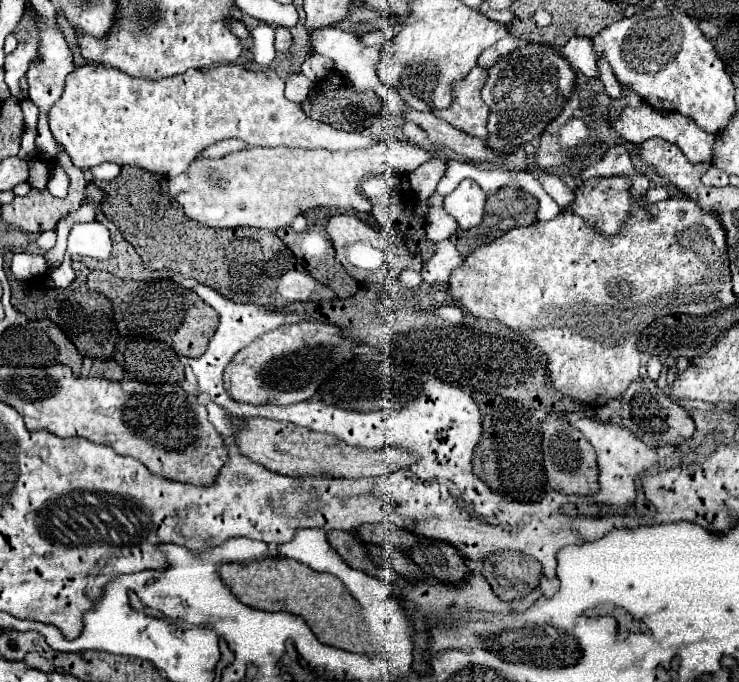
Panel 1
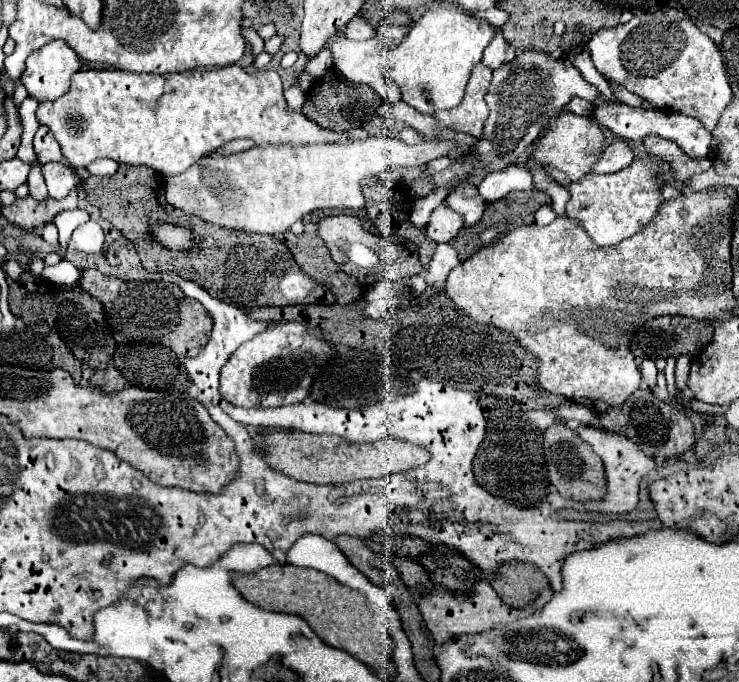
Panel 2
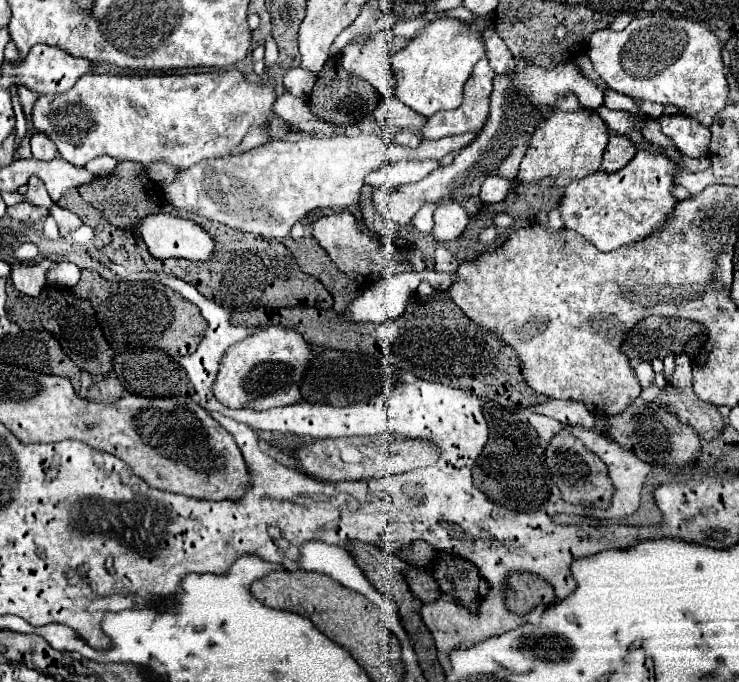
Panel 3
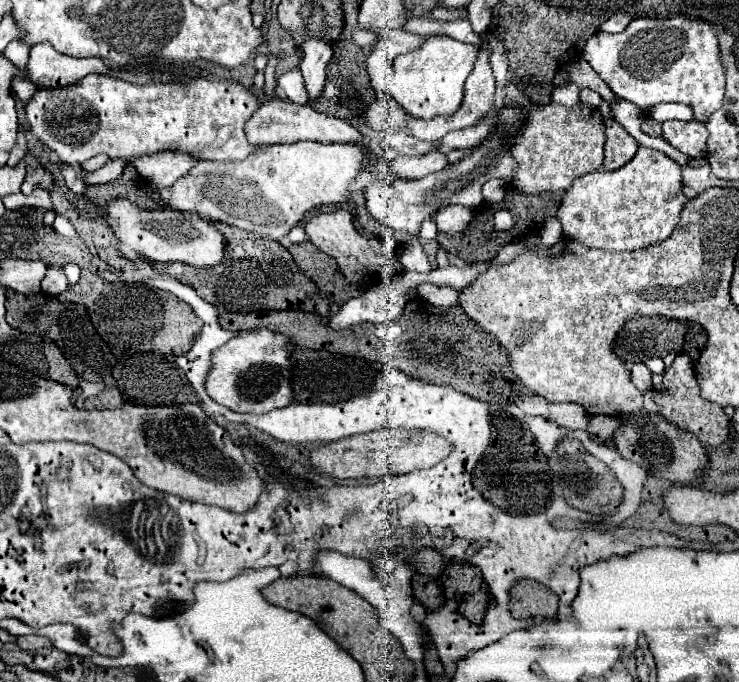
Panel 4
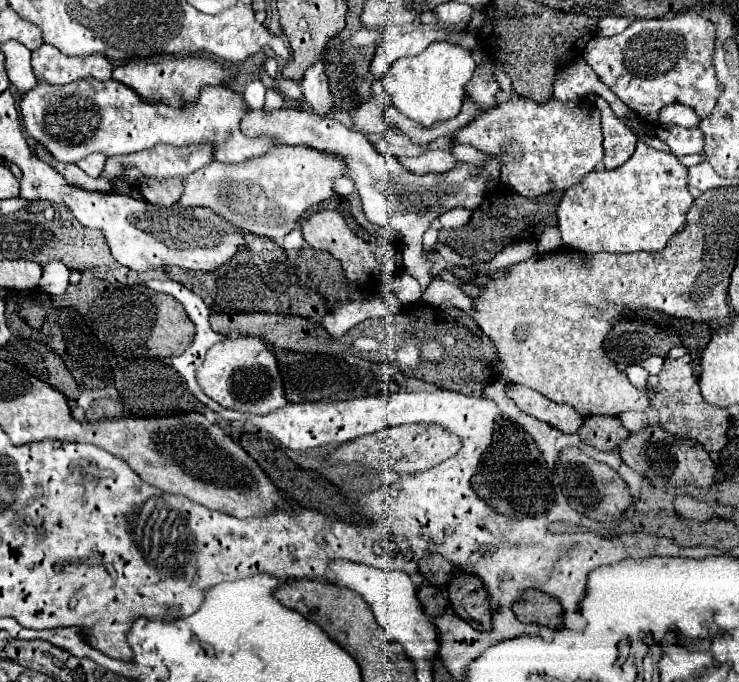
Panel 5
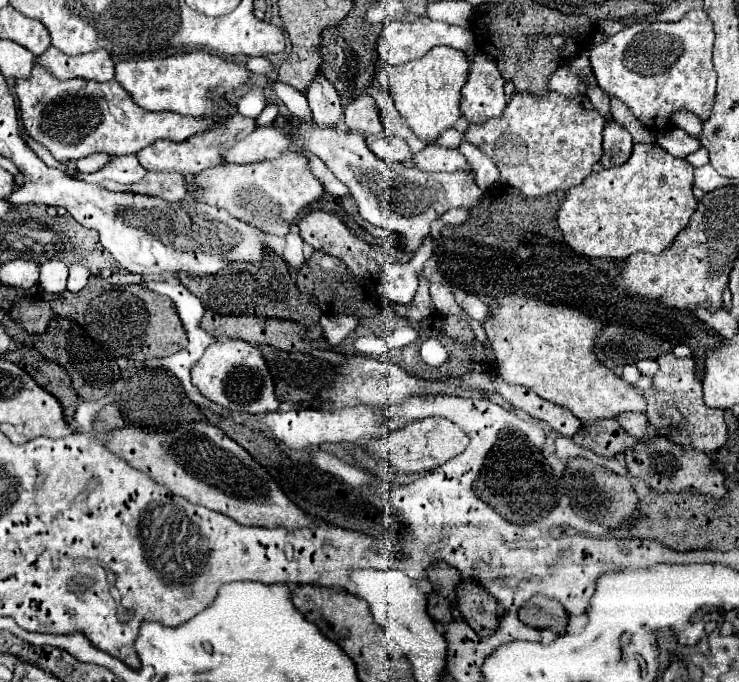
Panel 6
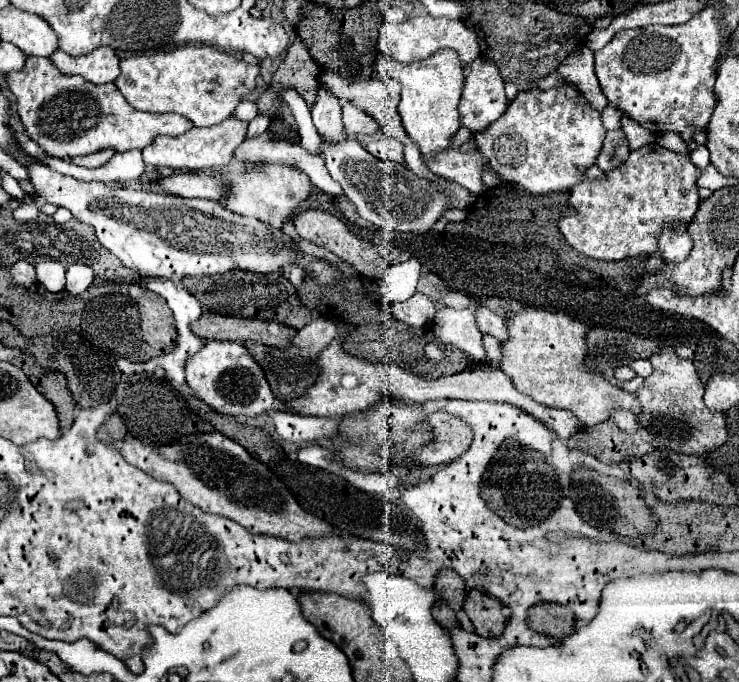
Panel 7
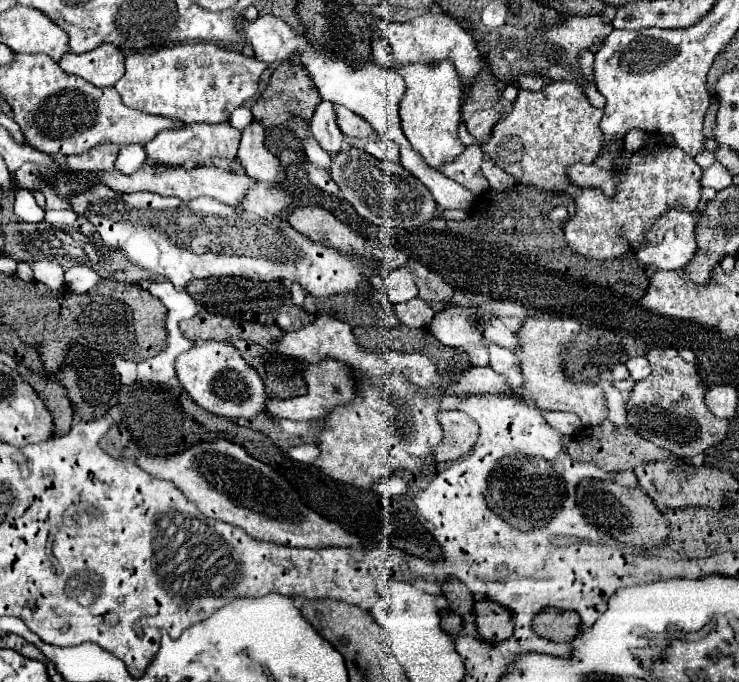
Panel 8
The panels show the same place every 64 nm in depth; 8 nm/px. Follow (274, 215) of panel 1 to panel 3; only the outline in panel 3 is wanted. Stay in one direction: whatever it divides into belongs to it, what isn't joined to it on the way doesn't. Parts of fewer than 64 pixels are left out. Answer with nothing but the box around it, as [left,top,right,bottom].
[164,132,478,240]

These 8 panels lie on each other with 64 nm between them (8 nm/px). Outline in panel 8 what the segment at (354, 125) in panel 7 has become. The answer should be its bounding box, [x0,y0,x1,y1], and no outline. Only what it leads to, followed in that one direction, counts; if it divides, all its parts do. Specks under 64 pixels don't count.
[336,106,374,138]

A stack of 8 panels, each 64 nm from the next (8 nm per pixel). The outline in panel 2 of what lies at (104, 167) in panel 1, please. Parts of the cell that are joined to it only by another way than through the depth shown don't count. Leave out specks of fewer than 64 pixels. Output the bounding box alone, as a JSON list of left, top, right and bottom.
[86,160,118,176]

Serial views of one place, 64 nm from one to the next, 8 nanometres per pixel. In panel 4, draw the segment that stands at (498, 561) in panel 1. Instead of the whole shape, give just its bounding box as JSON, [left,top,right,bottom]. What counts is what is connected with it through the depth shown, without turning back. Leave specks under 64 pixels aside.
[510,580,558,620]

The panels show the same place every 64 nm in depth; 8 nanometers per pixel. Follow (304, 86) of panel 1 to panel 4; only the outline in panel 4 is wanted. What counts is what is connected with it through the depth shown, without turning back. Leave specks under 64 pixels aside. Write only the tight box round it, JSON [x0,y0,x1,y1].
[244,100,358,144]

